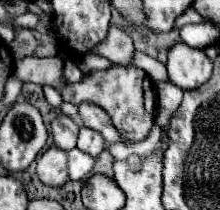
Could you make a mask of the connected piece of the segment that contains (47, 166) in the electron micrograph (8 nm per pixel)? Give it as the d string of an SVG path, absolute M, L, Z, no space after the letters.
M50 147L40 159L38 159L38 165L36 165L36 173L38 173L38 179L44 183L44 185L50 185L50 187L62 187L66 181L68 181L68 167L66 167L66 151L58 149L58 147Z

